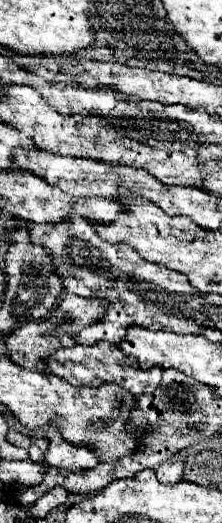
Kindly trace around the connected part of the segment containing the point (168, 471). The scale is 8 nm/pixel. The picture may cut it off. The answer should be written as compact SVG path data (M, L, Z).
M168 460L158 466L156 476L162 484L176 484L182 478L184 472L184 462L182 460Z

